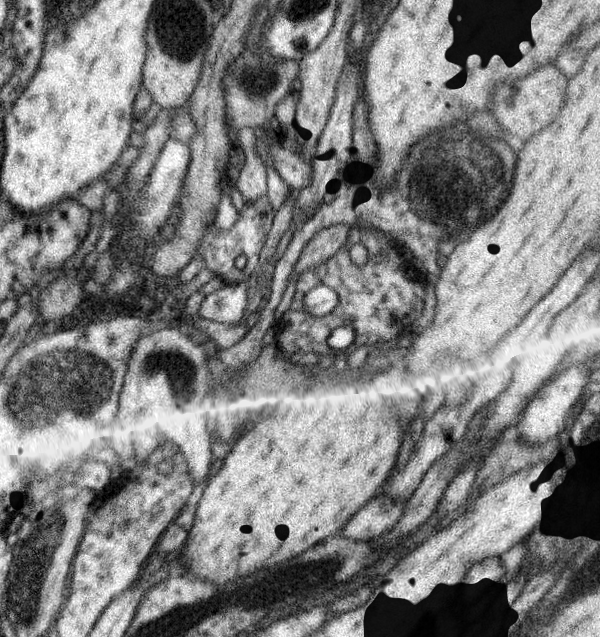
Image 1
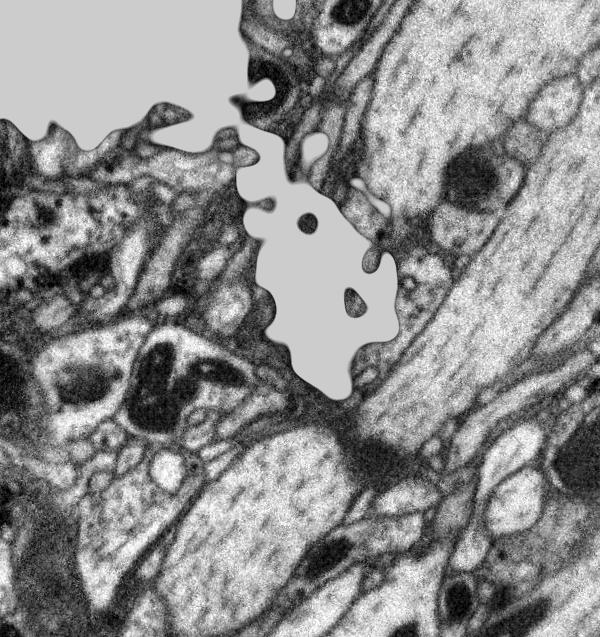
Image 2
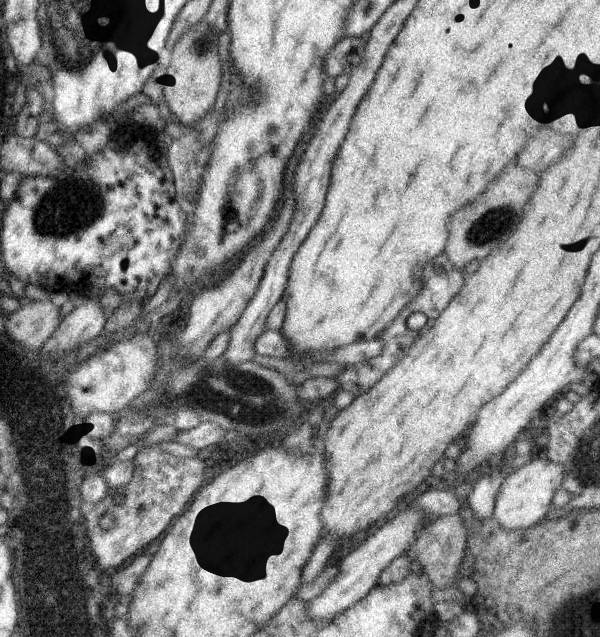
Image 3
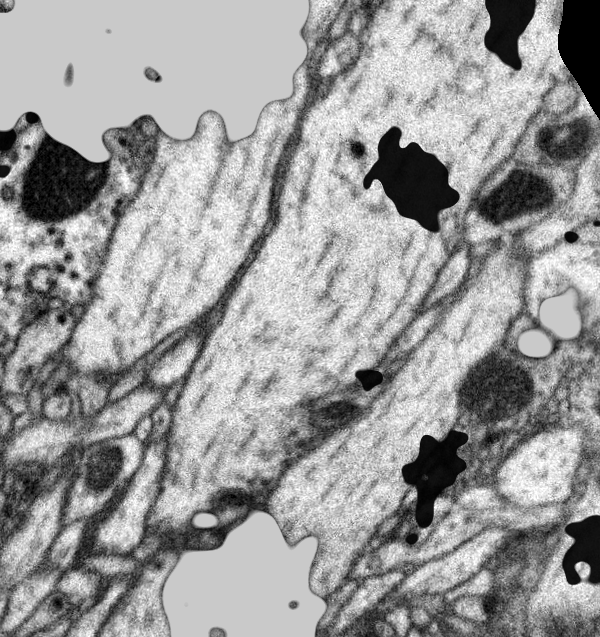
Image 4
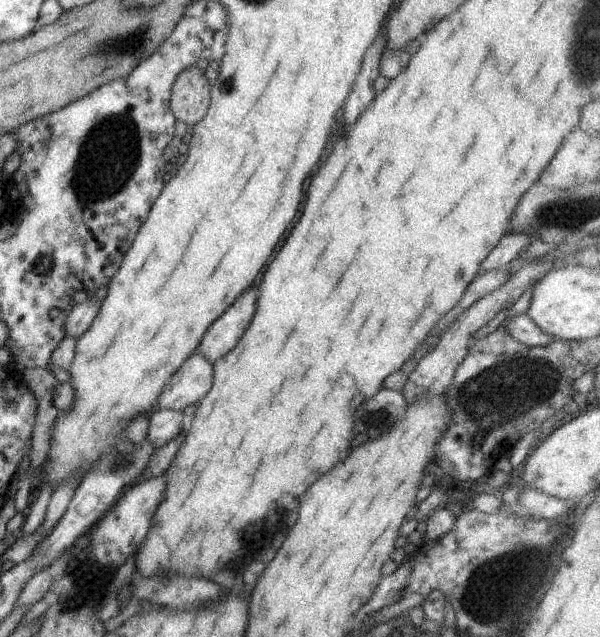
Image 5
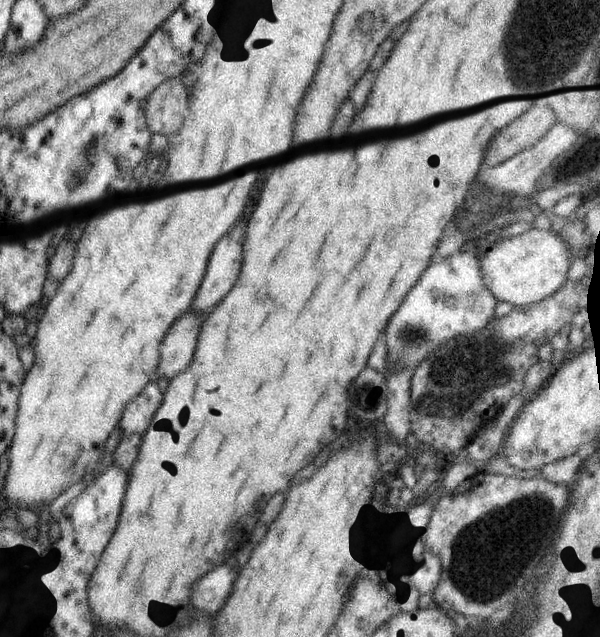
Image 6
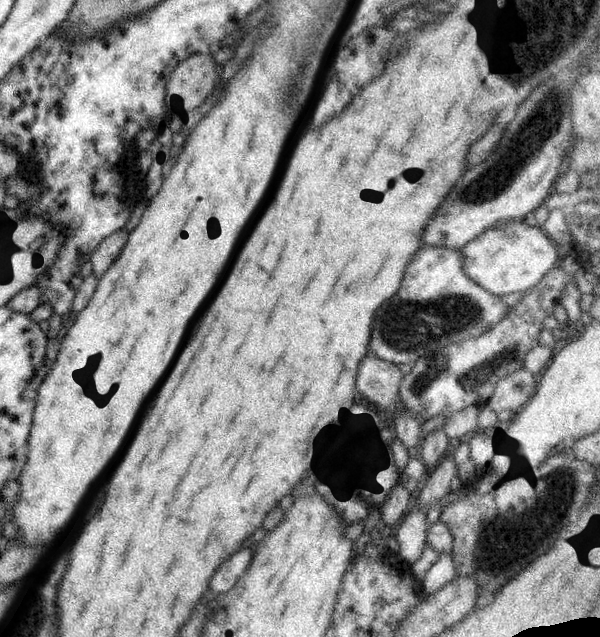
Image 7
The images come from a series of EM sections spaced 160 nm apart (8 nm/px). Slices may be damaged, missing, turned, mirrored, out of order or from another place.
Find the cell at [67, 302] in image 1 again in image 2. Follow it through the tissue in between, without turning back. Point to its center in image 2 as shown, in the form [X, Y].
[51, 313]

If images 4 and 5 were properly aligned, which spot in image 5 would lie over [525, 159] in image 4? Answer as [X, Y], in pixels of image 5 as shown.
[553, 176]

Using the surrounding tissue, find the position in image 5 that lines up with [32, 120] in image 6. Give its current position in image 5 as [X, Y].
[60, 104]

